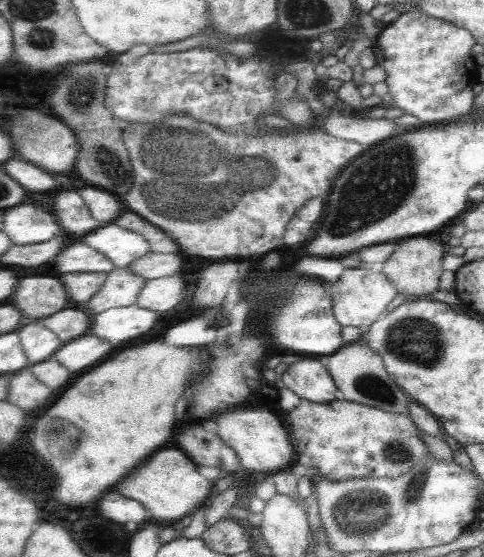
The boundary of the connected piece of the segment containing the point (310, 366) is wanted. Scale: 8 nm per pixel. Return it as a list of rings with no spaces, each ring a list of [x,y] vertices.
[[[298,360],[290,364],[280,382],[301,399],[316,403],[334,400],[337,391],[324,364],[316,360]]]

